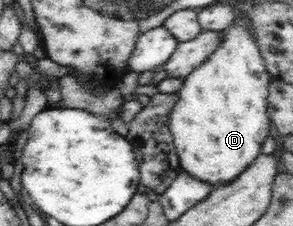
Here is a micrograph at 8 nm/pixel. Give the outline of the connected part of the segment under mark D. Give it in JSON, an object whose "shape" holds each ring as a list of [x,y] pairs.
{"shape":[[[238,26],[222,30],[218,50],[202,66],[185,76],[183,87],[177,92],[178,100],[169,114],[169,129],[173,136],[178,171],[198,182],[218,188],[234,182],[262,152],[262,143],[270,134],[271,118],[268,112],[268,71],[264,59],[258,54],[258,46],[252,44],[252,32]]]}

